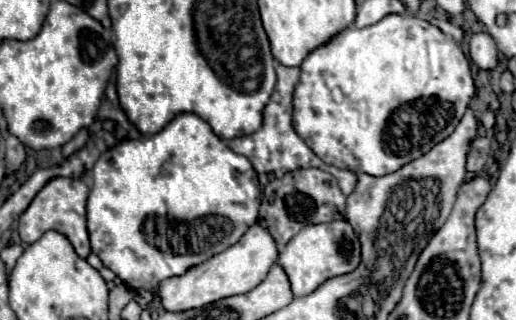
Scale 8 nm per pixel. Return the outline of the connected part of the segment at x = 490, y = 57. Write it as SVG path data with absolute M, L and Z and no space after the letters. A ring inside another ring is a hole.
M475 33L469 43L471 59L481 69L493 69L497 65L497 43L489 33Z

